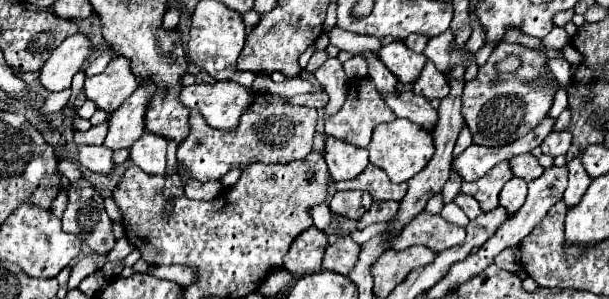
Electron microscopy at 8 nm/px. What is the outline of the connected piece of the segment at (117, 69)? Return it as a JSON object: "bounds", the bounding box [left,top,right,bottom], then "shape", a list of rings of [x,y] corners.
{"bounds":[85,56,139,112],"shape":[[[117,56],[109,66],[97,74],[85,78],[85,96],[103,108],[105,112],[115,112],[139,86],[139,78],[131,70],[131,62],[125,56]]]}

